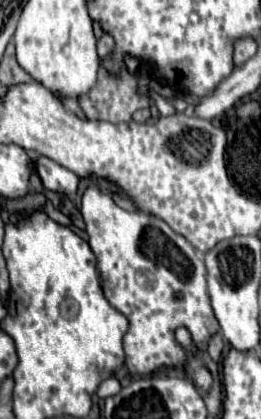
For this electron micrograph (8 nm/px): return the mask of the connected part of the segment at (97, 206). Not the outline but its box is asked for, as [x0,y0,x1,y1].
[81,186,219,374]

